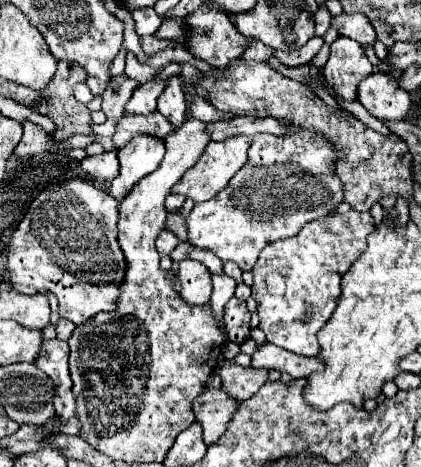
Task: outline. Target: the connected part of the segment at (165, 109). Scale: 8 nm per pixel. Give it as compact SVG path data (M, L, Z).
M178 75L170 77L166 89L158 97L158 111L176 127L180 127L186 119L186 99L182 91L182 81Z

